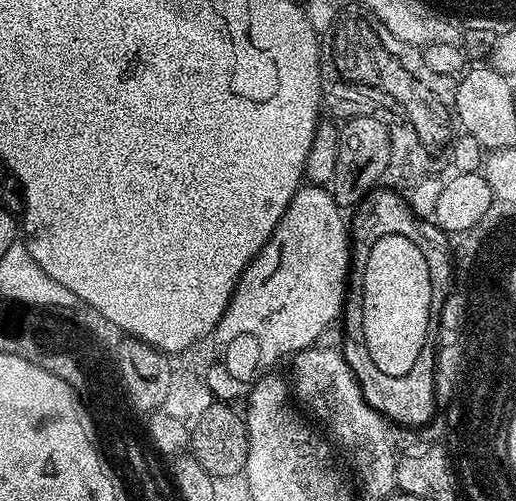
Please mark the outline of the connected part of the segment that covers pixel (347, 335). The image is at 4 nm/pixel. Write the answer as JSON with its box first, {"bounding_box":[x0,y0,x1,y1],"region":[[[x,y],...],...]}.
{"bounding_box":[341,189,439,428],"region":[[[374,189],[362,200],[351,214],[351,256],[357,260],[357,270],[349,268],[347,288],[353,291],[353,298],[345,295],[343,310],[349,313],[349,327],[344,329],[344,338],[341,342],[341,355],[347,360],[347,368],[355,372],[355,380],[363,392],[363,400],[375,408],[389,422],[402,428],[420,428],[428,425],[439,410],[436,394],[436,362],[437,355],[429,358],[429,366],[415,366],[411,372],[403,376],[389,376],[381,378],[379,368],[371,358],[365,354],[357,354],[361,350],[361,342],[353,342],[353,330],[357,330],[357,282],[363,282],[363,272],[367,264],[367,256],[371,252],[371,244],[385,236],[385,230],[417,230],[413,226],[415,218],[409,218],[412,212],[408,197],[396,189]]]}

